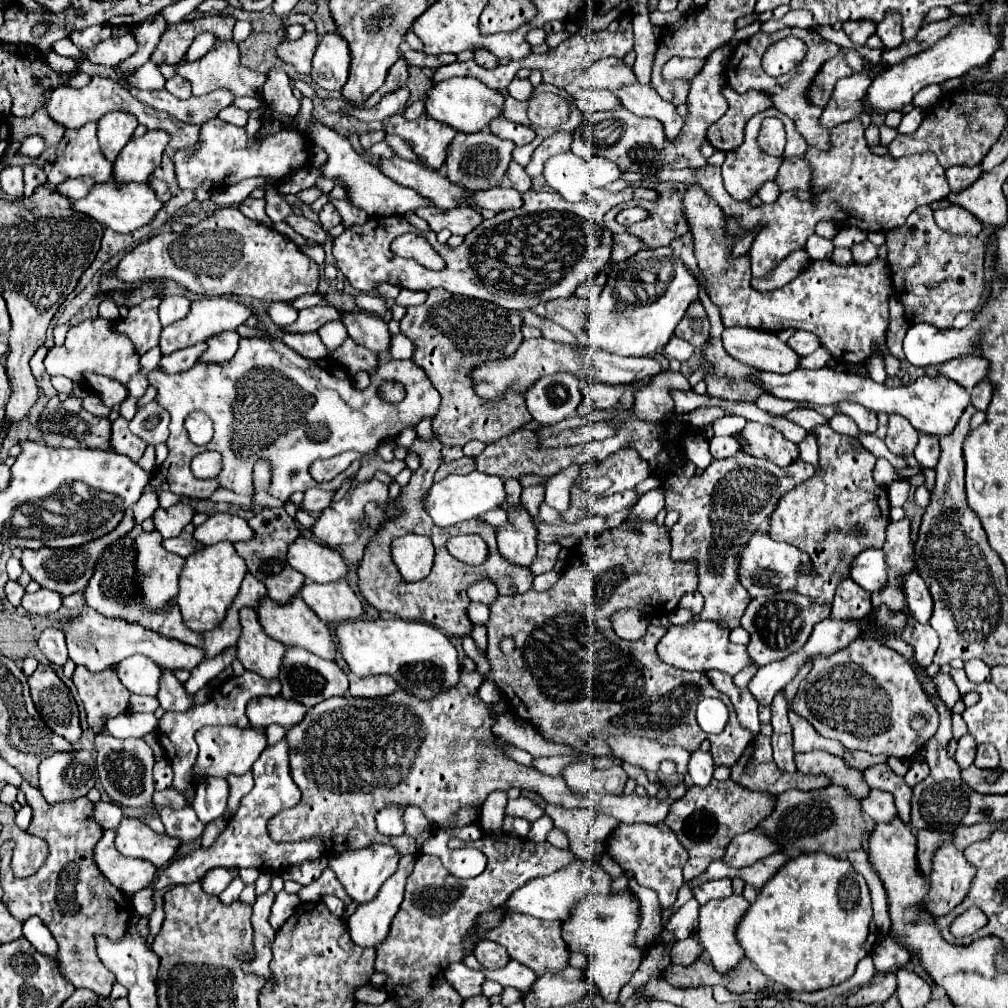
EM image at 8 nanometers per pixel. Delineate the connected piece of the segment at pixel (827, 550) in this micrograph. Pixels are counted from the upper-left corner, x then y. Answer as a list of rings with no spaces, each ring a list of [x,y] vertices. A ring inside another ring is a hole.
[[[820,424],[812,428],[812,432],[818,440],[824,474],[814,474],[808,484],[800,484],[800,488],[780,498],[776,514],[772,514],[770,538],[796,544],[812,556],[818,576],[804,576],[796,590],[822,606],[832,606],[838,584],[850,576],[852,560],[870,546],[882,548],[886,522],[890,522],[890,504],[886,488],[876,486],[872,480],[876,456],[868,452],[858,438],[836,434],[830,424]]]

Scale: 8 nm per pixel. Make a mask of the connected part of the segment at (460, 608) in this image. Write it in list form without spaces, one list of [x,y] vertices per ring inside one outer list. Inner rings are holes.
[[[416,438],[414,444],[410,446],[410,450],[420,454],[420,468],[412,474],[412,480],[408,482],[408,486],[404,486],[400,490],[400,494],[396,496],[396,506],[400,510],[404,510],[402,514],[398,514],[396,518],[388,518],[386,522],[382,522],[376,530],[376,534],[372,536],[372,540],[366,544],[362,558],[358,560],[358,576],[360,576],[360,592],[362,596],[378,610],[386,610],[392,612],[400,618],[406,620],[422,620],[428,622],[432,626],[438,626],[450,634],[458,634],[458,636],[468,636],[474,630],[474,624],[468,618],[468,606],[470,606],[470,598],[466,596],[466,590],[480,582],[480,580],[490,580],[496,584],[498,594],[524,594],[530,590],[532,586],[532,574],[528,568],[512,568],[508,564],[504,564],[504,560],[500,560],[498,548],[496,548],[496,528],[490,526],[484,520],[468,520],[468,524],[456,524],[452,528],[440,528],[432,522],[430,514],[424,510],[424,500],[428,496],[428,488],[432,486],[434,480],[434,472],[440,466],[440,450],[442,446],[438,444],[438,440],[434,438],[432,442],[424,442],[422,438]],[[404,534],[426,534],[434,548],[436,548],[436,556],[434,556],[434,568],[432,572],[422,580],[422,582],[408,583],[400,576],[398,569],[394,566],[392,558],[390,558],[390,542],[396,536],[404,536]],[[456,534],[478,534],[482,536],[482,540],[488,544],[488,558],[484,564],[478,566],[470,566],[464,564],[460,560],[456,560],[448,548],[446,542],[456,536]]]

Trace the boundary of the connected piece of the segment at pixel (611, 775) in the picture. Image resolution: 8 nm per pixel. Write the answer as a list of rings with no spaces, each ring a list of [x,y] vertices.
[[[588,762],[572,764],[564,770],[564,780],[576,794],[602,792],[602,794],[622,794],[628,780],[622,766],[612,766],[608,770],[598,770]]]

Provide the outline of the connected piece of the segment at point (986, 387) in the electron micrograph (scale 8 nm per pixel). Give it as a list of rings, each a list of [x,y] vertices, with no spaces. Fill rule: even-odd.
[[[982,380],[978,382],[972,392],[970,392],[970,404],[976,408],[976,410],[986,410],[990,400],[992,400],[992,394],[994,394],[994,388],[990,384],[990,380]]]

